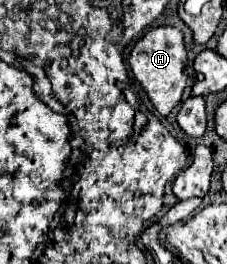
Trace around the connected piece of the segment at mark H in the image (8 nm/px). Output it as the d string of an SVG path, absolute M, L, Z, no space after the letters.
M155 27L147 31L131 49L129 53L129 65L133 77L141 83L143 91L149 95L153 107L159 115L169 115L171 109L179 103L183 89L185 89L185 61L187 51L183 43L183 33L175 27Z

